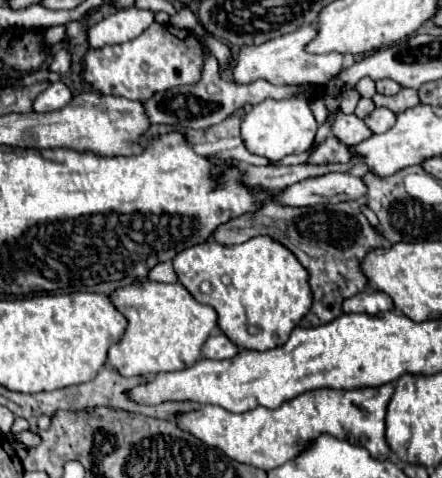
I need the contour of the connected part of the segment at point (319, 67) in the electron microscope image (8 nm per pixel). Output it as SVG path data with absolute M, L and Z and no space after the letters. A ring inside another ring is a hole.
M305 26L285 36L273 38L259 46L241 46L235 56L235 66L231 70L233 80L239 84L249 84L255 80L269 80L271 84L327 84L343 68L343 56L337 52L329 54L309 54L305 44L315 38L315 28Z

